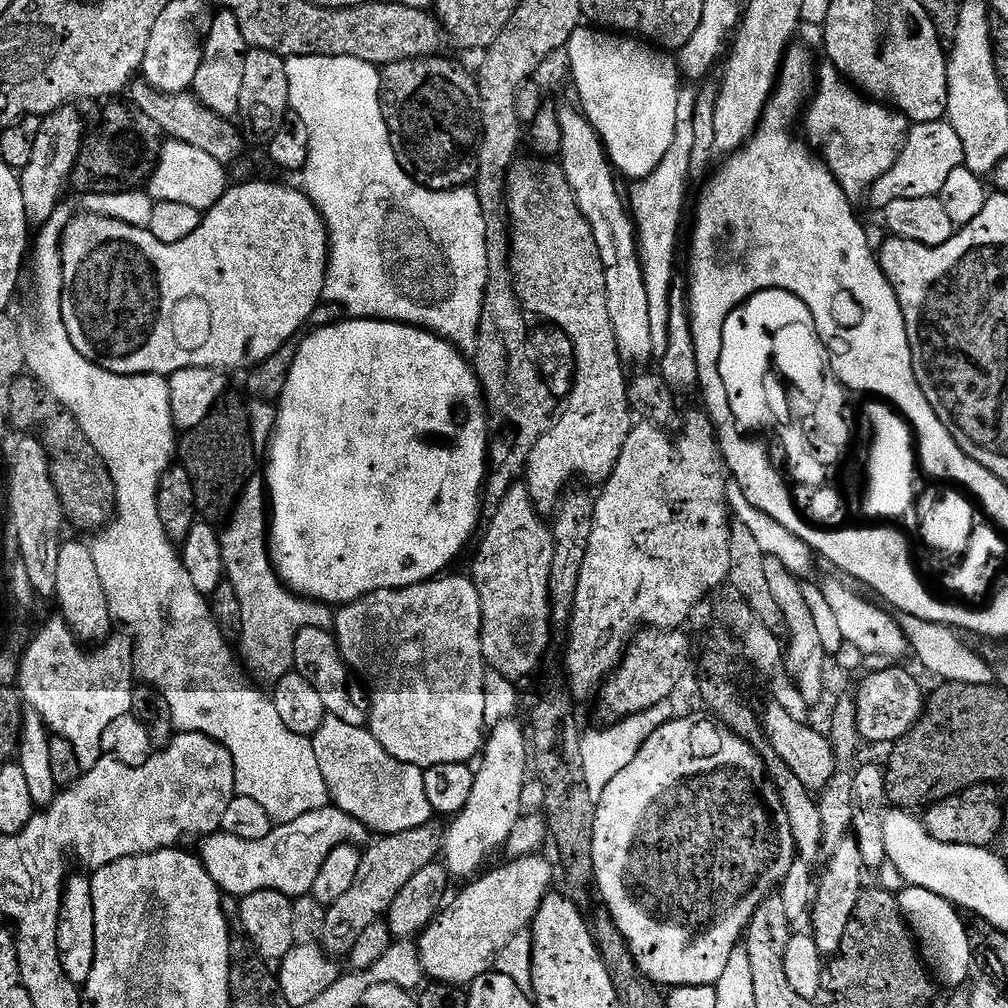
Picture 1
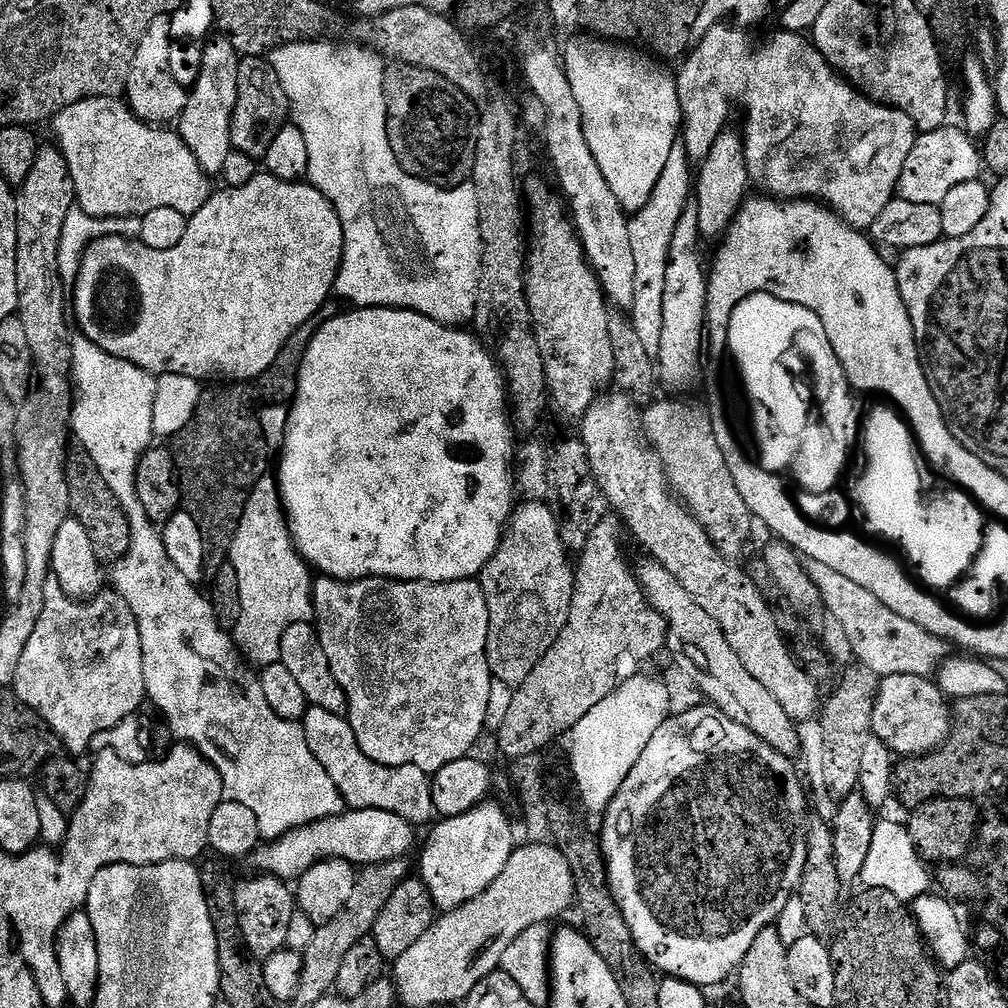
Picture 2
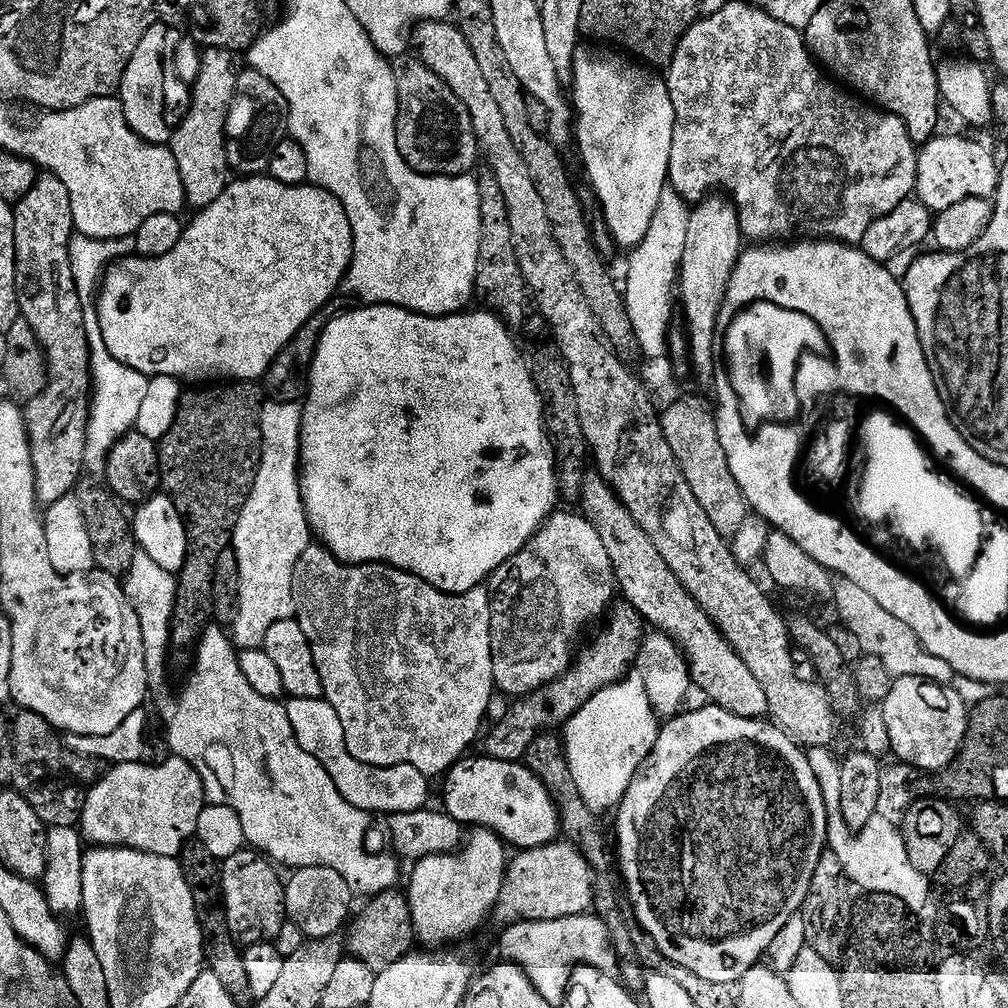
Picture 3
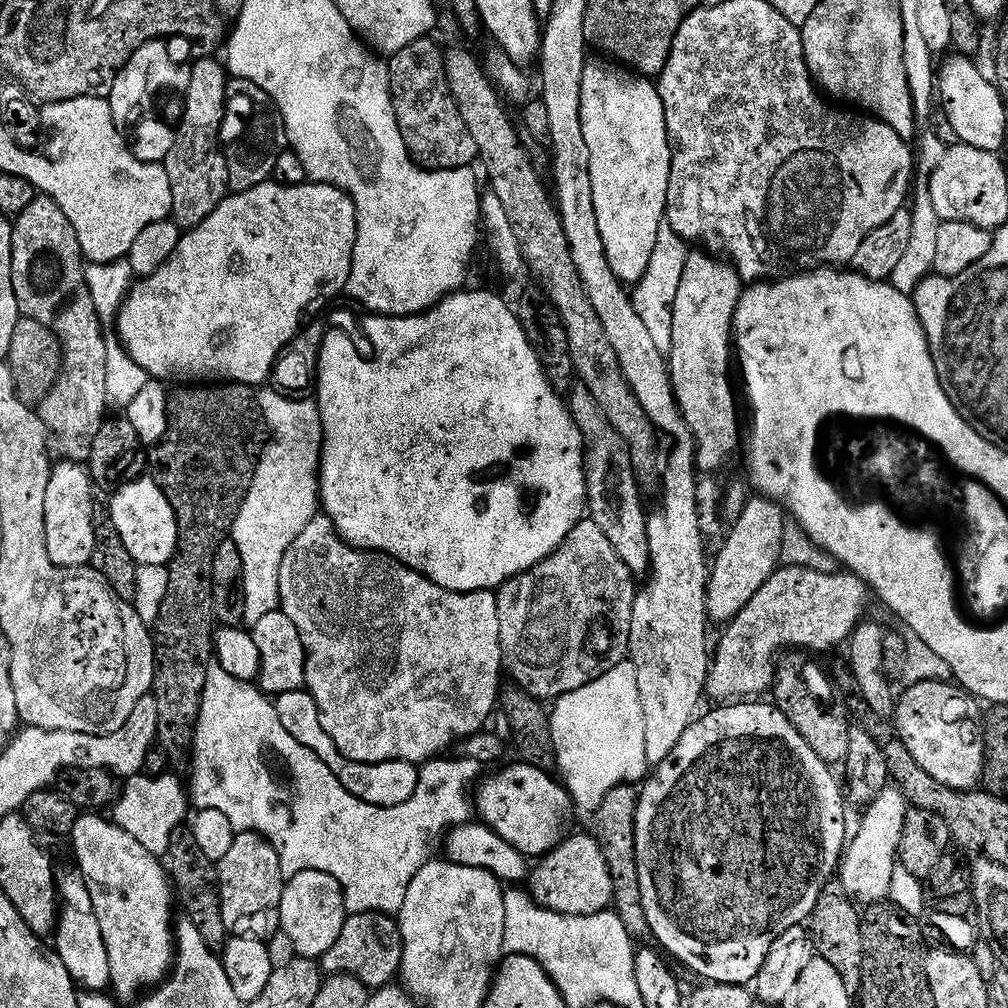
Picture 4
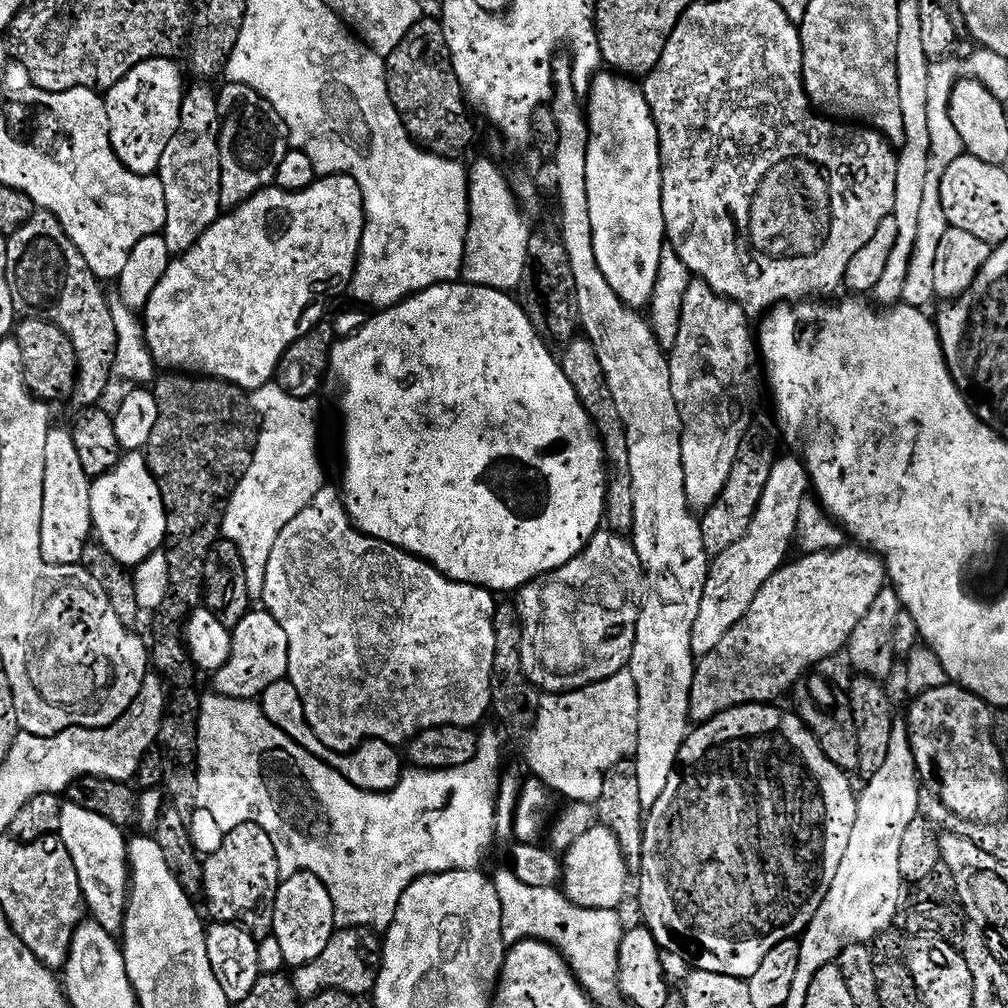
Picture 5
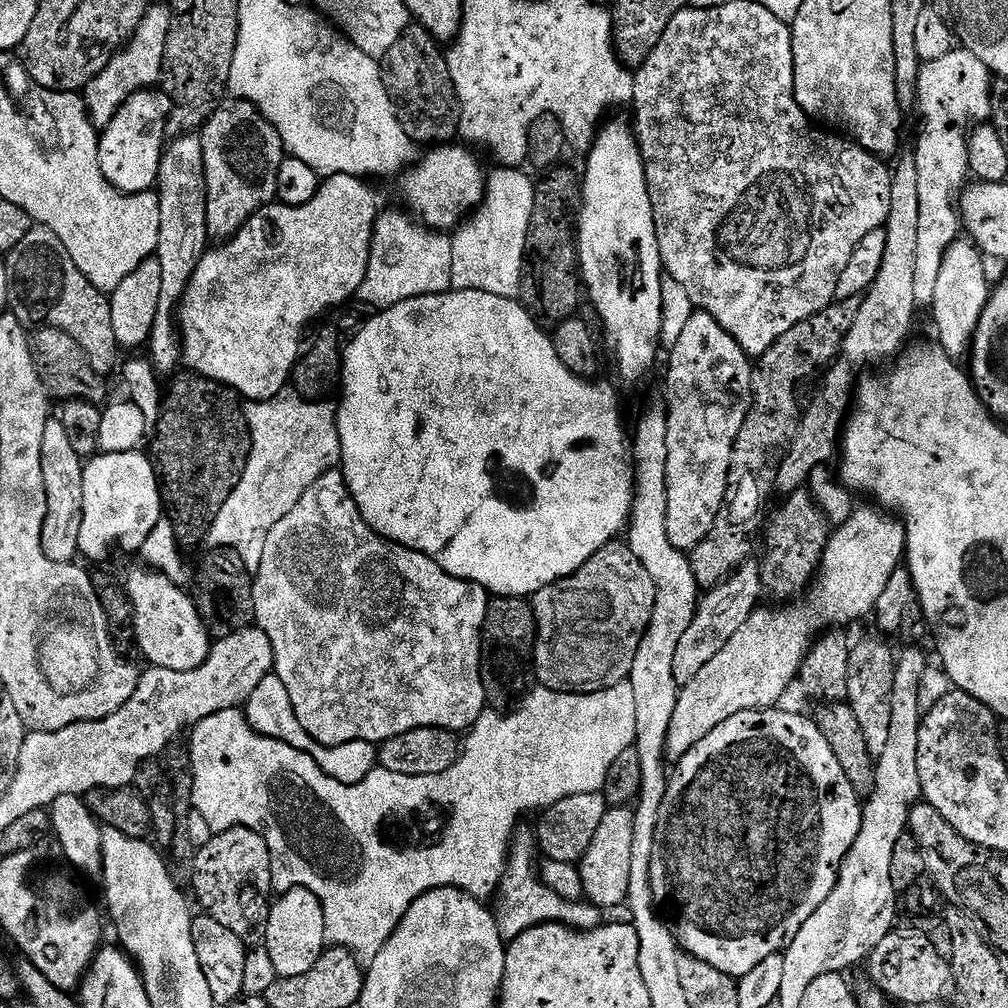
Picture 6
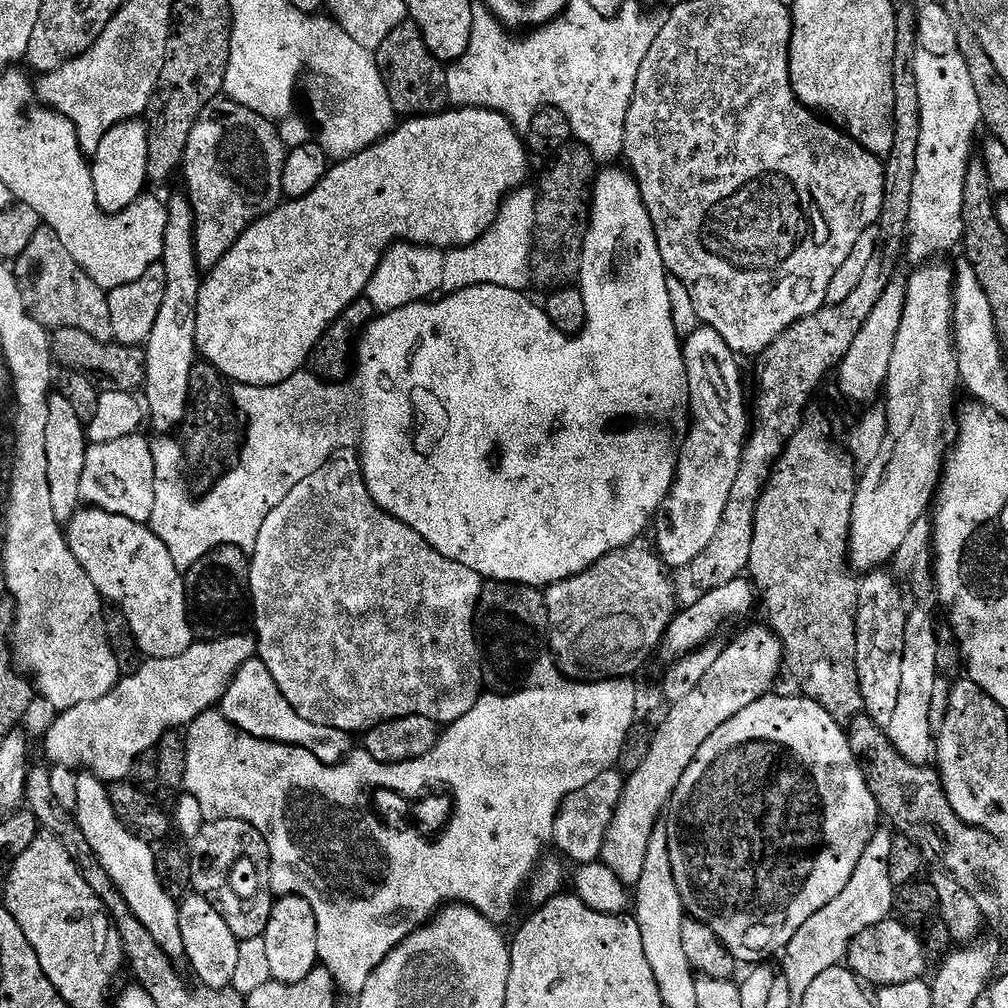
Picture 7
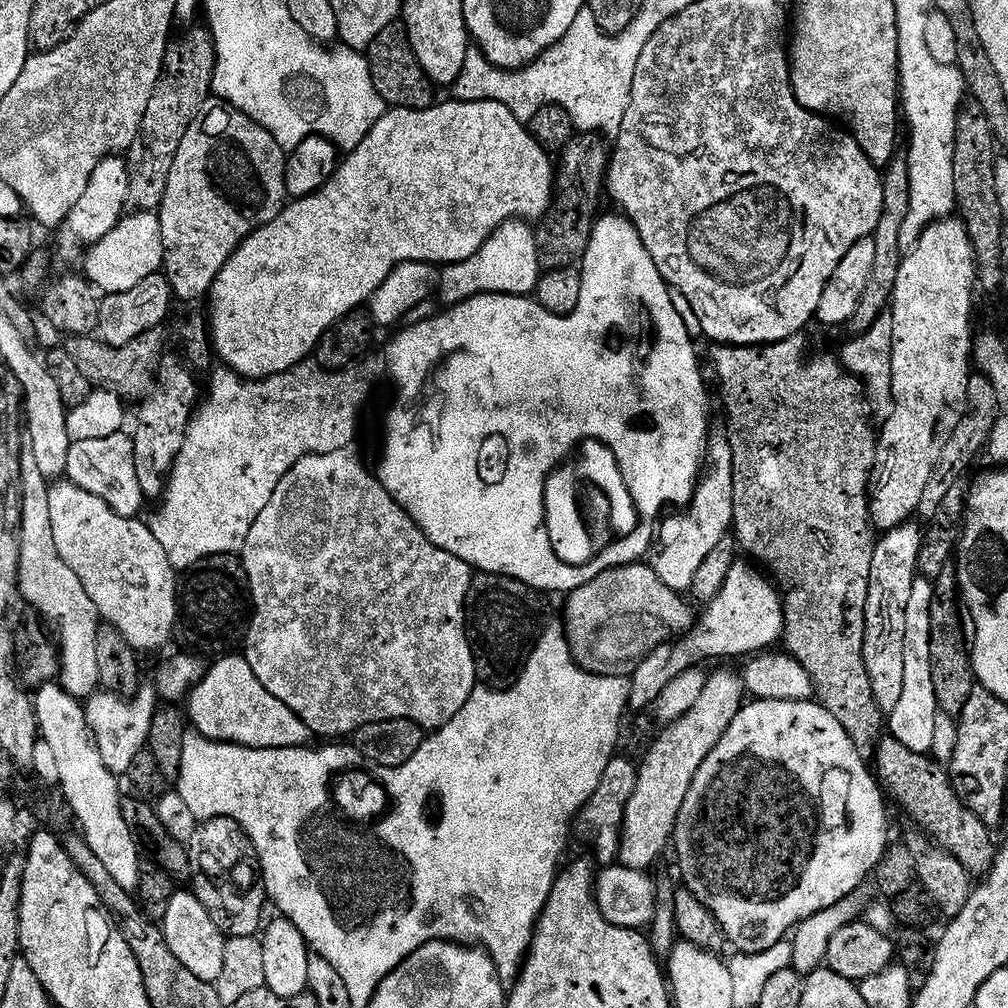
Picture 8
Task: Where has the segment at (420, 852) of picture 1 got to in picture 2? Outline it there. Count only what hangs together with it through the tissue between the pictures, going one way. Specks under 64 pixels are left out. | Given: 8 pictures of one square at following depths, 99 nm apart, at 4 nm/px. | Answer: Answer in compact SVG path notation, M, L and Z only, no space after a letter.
M403 858L381 864L370 864L357 875L354 894L350 894L350 902L346 902L344 909L333 920L317 927L313 941L303 953L302 971L298 981L298 991L295 993L298 1003L311 1006L314 1002L318 1002L318 998L329 995L335 989L338 970L342 970L342 958L346 958L346 954L354 950L357 942L371 933L382 906L390 902L390 894L394 894L397 886L409 879L408 862Z

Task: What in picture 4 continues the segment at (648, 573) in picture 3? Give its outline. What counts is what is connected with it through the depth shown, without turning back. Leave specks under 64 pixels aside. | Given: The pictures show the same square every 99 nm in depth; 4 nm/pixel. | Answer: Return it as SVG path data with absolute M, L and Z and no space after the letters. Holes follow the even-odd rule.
M575 383L568 396L568 405L575 418L576 428L582 439L584 450L584 477L587 480L586 510L588 518L601 527L607 541L618 558L630 566L632 575L640 578L652 567L650 538L648 537L648 512L640 498L636 482L637 475L629 458L624 440L608 424L601 408L584 384ZM572 392L571 396L570 393ZM644 572L644 573L643 573Z

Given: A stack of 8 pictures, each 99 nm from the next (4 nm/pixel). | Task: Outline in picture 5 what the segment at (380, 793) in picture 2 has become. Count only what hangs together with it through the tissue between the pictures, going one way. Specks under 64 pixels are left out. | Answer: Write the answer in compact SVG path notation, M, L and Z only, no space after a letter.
M287 678L274 682L269 686L262 697L262 707L266 718L270 718L270 722L274 722L274 726L278 726L278 730L282 730L294 742L312 752L320 760L326 763L334 771L338 771L346 778L360 778L356 776L368 777L368 782L361 781L359 783L363 792L389 792L394 786L398 786L402 775L402 767L400 768L400 760L402 764L402 756L400 756L393 745L382 742L381 740L366 740L359 750L351 752L335 752L330 750L330 746L326 746L318 738L318 734L314 734L314 730L310 730L310 726L306 722L306 714L302 706L302 698L298 698L298 690L294 690L294 686Z

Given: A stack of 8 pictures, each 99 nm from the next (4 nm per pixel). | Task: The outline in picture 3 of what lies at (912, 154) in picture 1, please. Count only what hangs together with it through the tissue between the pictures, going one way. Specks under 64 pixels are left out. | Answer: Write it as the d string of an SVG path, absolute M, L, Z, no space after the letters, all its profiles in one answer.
M937 134L919 149L915 195L933 214L950 210L950 206L956 206L958 202L970 198L988 200L995 197L996 185L999 182L998 160L995 160L976 140Z

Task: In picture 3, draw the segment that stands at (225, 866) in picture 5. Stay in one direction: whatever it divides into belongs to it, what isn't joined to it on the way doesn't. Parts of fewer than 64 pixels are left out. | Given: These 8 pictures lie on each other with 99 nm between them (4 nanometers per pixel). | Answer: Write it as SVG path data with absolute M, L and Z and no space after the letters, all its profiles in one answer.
M243 850L229 860L223 861L220 869L222 907L226 914L228 933L237 944L263 944L275 941L286 923L284 911L285 881L278 873L277 865L267 856L255 850Z

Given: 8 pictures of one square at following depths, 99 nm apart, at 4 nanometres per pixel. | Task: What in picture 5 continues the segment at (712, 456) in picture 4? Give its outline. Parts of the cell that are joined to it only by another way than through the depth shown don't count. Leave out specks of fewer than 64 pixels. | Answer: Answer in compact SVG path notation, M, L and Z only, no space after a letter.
M696 278L682 298L682 326L678 326L678 342L670 349L670 386L674 386L674 402L682 414L682 466L686 470L688 505L703 514L722 494L726 478L734 467L738 450L746 443L744 436L752 424L752 376L748 371L754 360L754 332L748 329L750 317L742 306L718 295L706 281Z

